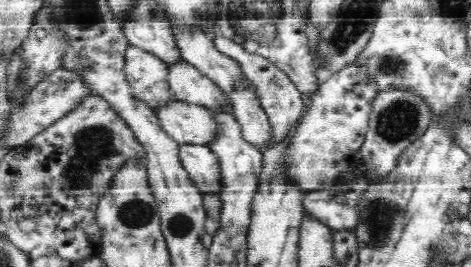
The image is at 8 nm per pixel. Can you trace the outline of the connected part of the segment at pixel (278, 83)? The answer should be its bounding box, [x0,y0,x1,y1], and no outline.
[214,36,302,143]

